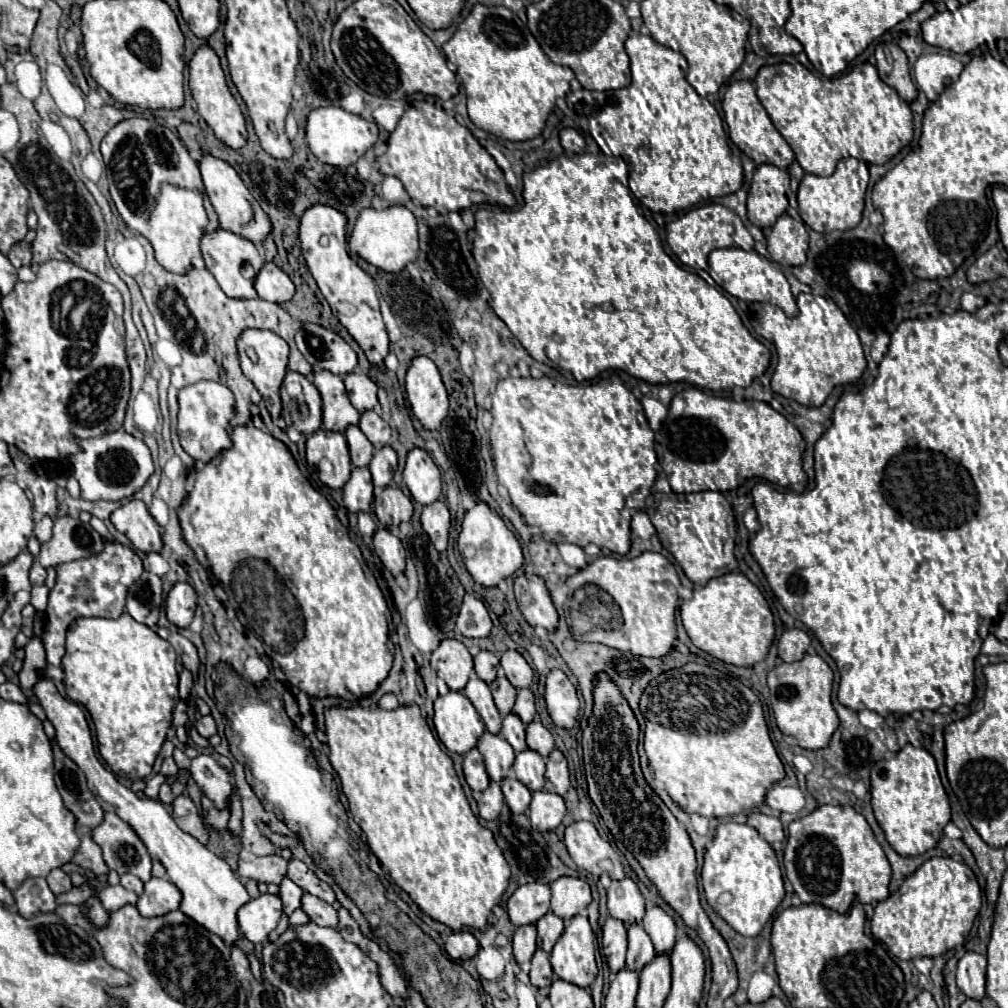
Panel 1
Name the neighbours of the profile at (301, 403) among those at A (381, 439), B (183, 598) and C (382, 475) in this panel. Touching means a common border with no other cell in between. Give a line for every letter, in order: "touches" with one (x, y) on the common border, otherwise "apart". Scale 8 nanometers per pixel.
A: apart
B: apart
C: apart

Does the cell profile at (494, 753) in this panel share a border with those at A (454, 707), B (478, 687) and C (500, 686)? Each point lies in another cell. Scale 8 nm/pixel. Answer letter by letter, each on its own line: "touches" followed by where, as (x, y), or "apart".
A: touches (479, 738)
B: touches (491, 732)
C: apart

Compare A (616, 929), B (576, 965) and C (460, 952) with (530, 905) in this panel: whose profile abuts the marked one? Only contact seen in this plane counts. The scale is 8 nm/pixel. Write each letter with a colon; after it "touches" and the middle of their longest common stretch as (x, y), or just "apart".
A: apart
B: apart
C: apart

